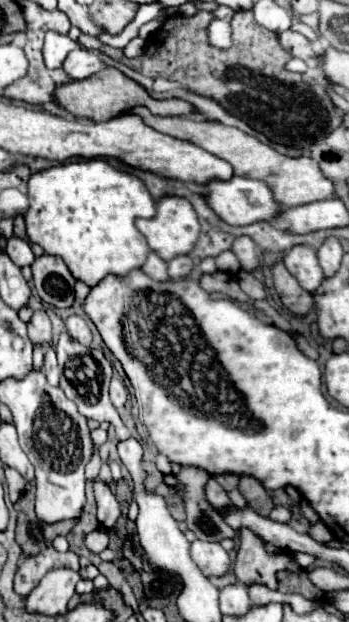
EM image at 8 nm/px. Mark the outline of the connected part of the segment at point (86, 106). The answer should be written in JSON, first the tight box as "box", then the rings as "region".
{"box":[53,68,193,122],"region":[[[103,68],[103,72],[97,72],[95,76],[89,76],[87,80],[73,80],[71,84],[61,84],[53,92],[53,100],[65,110],[69,110],[71,114],[91,118],[95,122],[119,116],[121,112],[133,106],[145,106],[151,110],[151,114],[159,114],[159,116],[181,116],[181,114],[193,112],[193,106],[183,100],[153,100],[143,86],[129,80],[117,68]]]}

